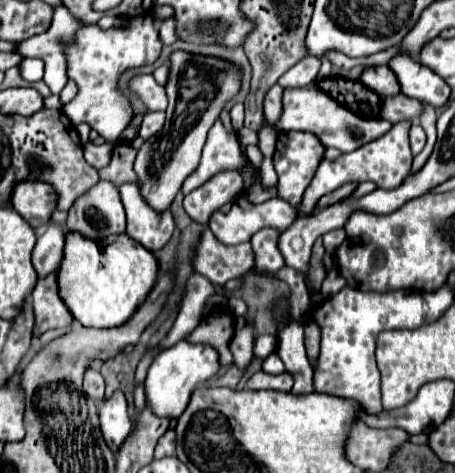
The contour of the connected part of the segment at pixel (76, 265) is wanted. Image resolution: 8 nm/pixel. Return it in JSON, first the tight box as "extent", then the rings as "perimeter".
{"extent":[59,233,159,329],"perimeter":[[[69,233],[65,241],[65,259],[59,267],[61,299],[83,327],[113,329],[125,325],[135,309],[149,297],[157,283],[157,273],[159,263],[155,255],[125,233],[101,241]]]}

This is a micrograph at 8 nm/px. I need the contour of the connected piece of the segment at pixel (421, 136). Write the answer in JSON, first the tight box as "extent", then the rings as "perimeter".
{"extent":[409,123,425,155],"perimeter":[[[417,123],[411,125],[409,139],[411,139],[411,151],[413,151],[413,155],[417,155],[425,147],[425,131],[421,129],[421,125],[417,125]]]}

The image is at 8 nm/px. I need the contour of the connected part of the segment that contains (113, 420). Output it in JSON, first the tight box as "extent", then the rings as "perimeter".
{"extent":[99,389,133,451],"perimeter":[[[119,389],[111,397],[105,397],[99,401],[99,421],[109,449],[117,451],[133,427],[127,415],[125,395]]]}

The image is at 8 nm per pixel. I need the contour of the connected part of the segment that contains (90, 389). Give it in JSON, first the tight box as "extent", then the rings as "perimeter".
{"extent":[83,369,105,399],"perimeter":[[[87,369],[87,371],[85,371],[83,391],[85,391],[89,397],[95,397],[95,399],[101,399],[101,397],[103,397],[105,383],[103,383],[103,377],[101,377],[101,373],[99,373],[97,369]]]}

